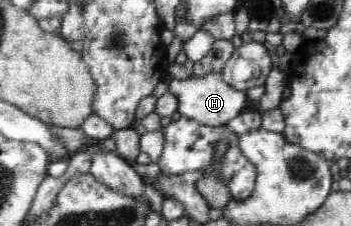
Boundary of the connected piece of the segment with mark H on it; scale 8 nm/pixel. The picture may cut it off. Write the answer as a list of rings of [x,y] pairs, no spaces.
[[[209,71],[202,77],[189,76],[183,79],[170,79],[168,92],[173,93],[179,101],[178,112],[183,117],[192,118],[210,127],[222,127],[237,114],[241,114],[249,106],[246,91],[233,88],[223,80],[221,73]]]

